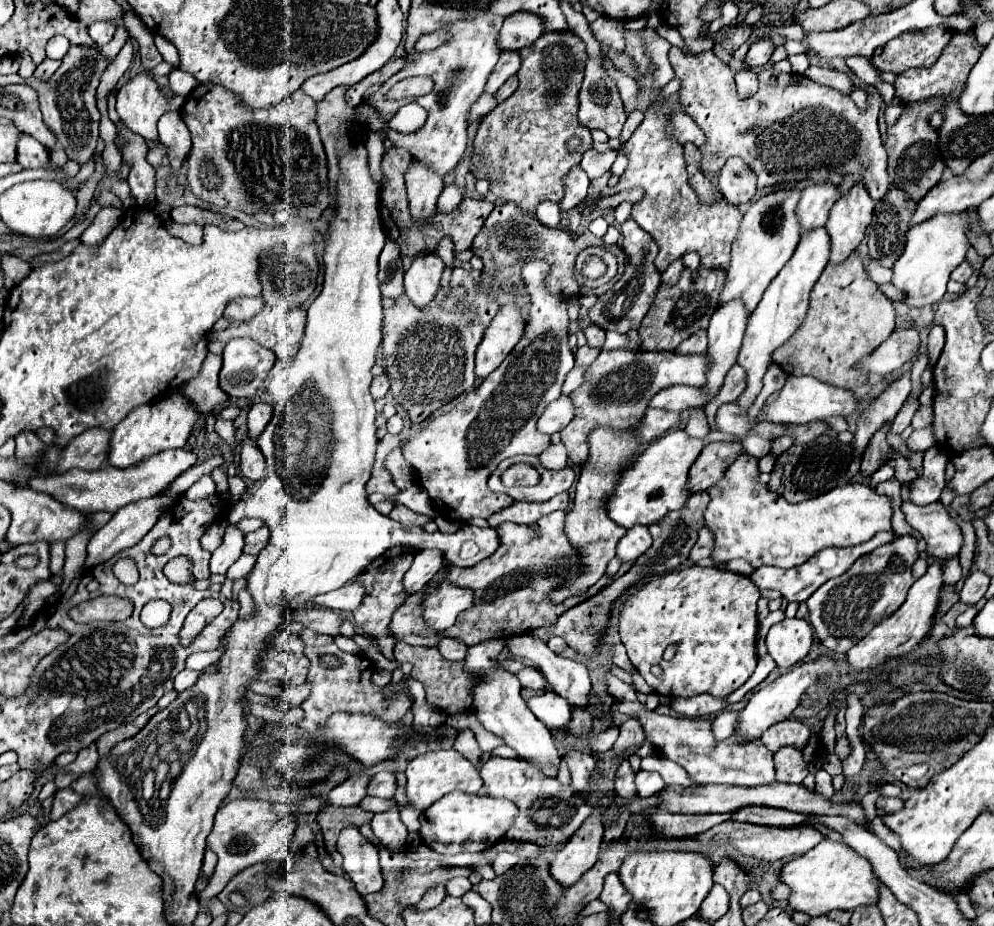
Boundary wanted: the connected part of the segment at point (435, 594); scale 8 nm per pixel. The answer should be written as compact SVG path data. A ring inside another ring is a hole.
M445 564L441 568L441 572L435 576L437 586L433 590L429 590L427 598L425 598L425 622L435 628L435 630L447 630L455 624L455 618L471 608L473 604L473 592L465 590L465 588L457 588L449 582L443 580L445 572L447 572L449 564Z

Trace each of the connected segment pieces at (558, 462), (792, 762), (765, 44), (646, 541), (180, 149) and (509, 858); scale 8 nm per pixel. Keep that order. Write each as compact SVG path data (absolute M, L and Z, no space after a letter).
M551 444L539 458L541 464L549 470L561 470L567 466L567 452L563 444Z
M785 746L779 750L779 762L775 762L775 774L779 782L801 784L803 778L809 774L809 764L805 762L799 750Z
M765 34L765 40L763 40L763 38L757 38L757 40L751 44L749 52L747 52L747 58L745 58L747 68L757 68L757 66L761 66L761 64L763 64L763 66L769 64L769 58L771 58L773 50L775 50L775 44L771 42L769 34Z
M633 526L631 530L627 530L627 534L619 540L617 544L617 558L619 562L635 562L637 556L645 554L645 550L649 550L651 546L651 534L645 526Z
M167 112L159 120L159 140L167 146L167 156L173 168L181 168L191 150L191 134L179 112Z
M499 852L495 862L493 862L493 870L497 876L503 876L507 870L511 870L515 864L517 864L517 854L511 854L511 852Z

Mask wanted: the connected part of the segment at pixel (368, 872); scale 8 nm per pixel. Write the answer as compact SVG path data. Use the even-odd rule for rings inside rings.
M355 826L341 830L337 850L341 850L343 870L359 894L365 896L383 888L379 850L369 844Z

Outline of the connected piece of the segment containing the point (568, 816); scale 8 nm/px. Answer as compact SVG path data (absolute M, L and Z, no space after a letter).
M493 756L483 764L479 774L489 796L507 798L519 808L515 826L507 832L507 840L533 842L539 846L559 842L561 838L571 838L571 834L575 834L585 818L593 812L593 808L581 796L577 796L571 786L565 788L557 778L545 778L533 764L527 762Z

